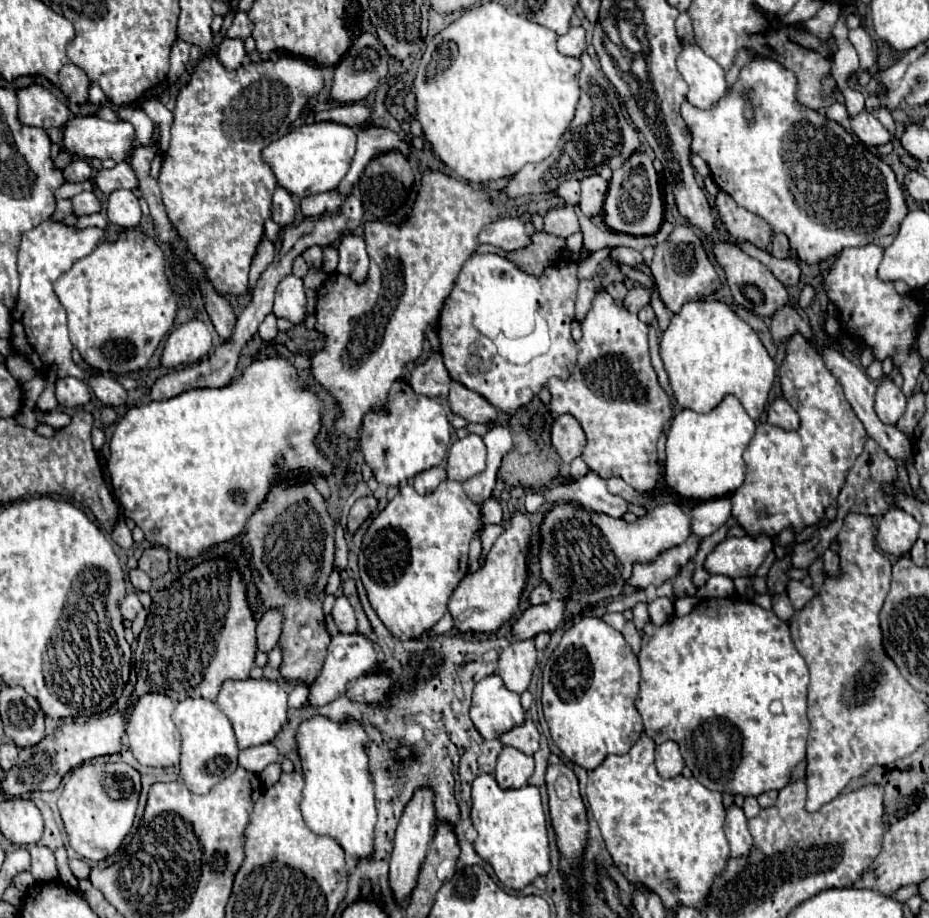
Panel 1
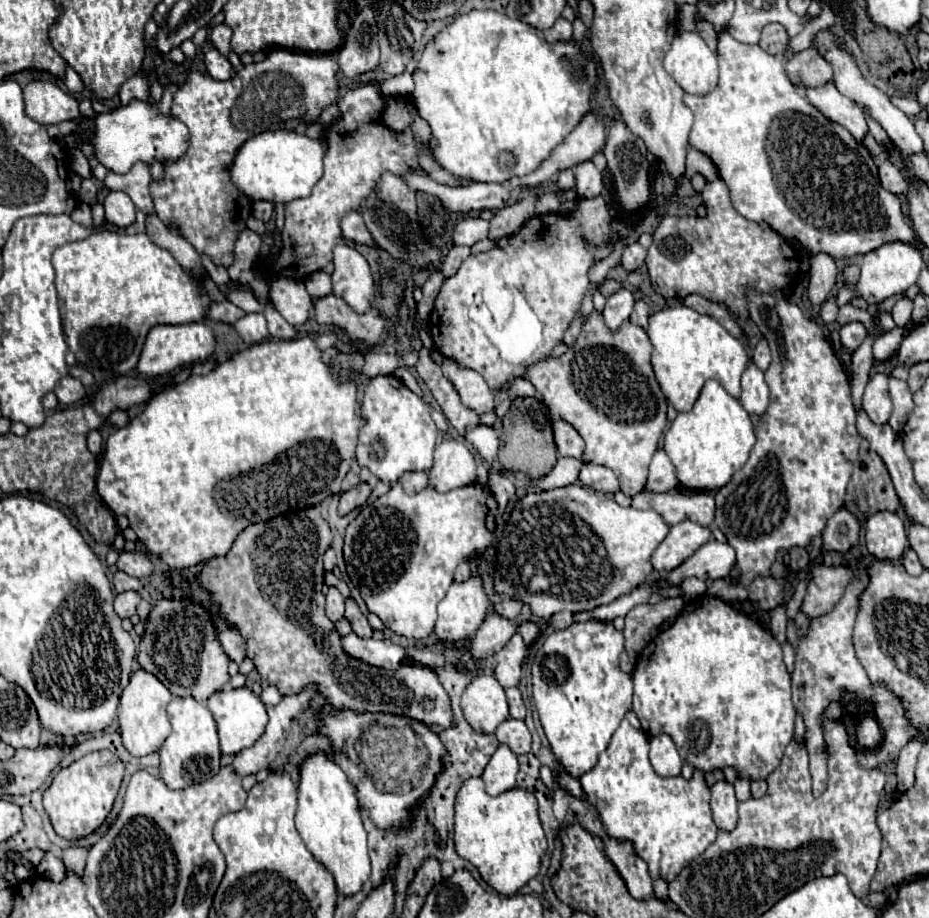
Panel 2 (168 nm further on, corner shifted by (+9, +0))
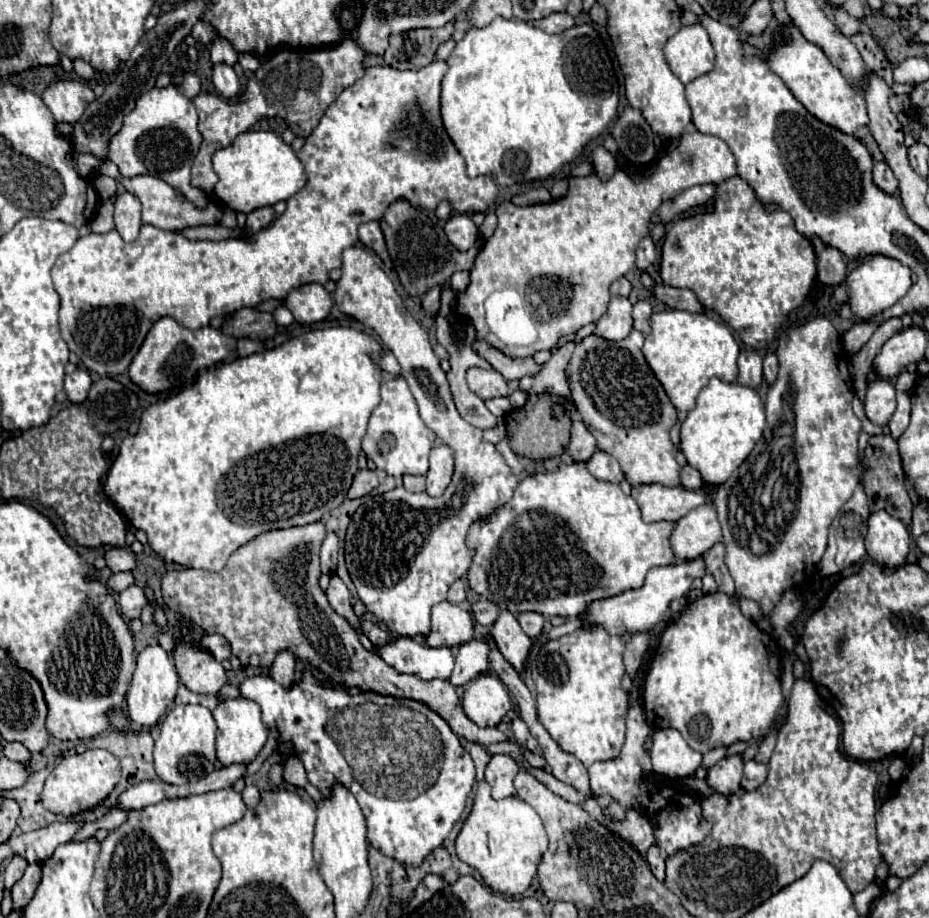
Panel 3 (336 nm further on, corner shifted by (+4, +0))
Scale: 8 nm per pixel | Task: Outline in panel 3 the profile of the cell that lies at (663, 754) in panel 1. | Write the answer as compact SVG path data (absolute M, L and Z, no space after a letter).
M675 729L653 731L651 759L653 771L667 777L693 775L701 765L701 755L697 751L691 751L687 741Z

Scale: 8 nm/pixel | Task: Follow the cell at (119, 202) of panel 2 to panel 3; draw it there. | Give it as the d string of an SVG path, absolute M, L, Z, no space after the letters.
M131 193L117 195L115 201L115 227L125 241L135 241L141 229L141 203Z

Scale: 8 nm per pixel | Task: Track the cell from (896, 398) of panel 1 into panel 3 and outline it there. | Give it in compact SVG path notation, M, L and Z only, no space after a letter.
M877 379L869 385L865 397L865 413L871 423L887 425L891 415L895 413L895 387L887 379Z

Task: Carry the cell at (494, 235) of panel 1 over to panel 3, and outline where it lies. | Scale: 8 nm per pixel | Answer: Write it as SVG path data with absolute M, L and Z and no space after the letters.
M455 213L445 223L445 235L447 235L447 239L451 241L453 247L457 247L459 251L467 251L477 241L479 227L471 221L469 215Z

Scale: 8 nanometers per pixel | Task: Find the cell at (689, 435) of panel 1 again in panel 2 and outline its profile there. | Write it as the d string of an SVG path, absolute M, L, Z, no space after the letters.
M710 379L704 383L692 411L680 413L664 435L664 451L672 459L678 481L690 489L714 491L724 487L732 475L746 463L748 453L756 441L754 425L740 401L724 391L724 387Z

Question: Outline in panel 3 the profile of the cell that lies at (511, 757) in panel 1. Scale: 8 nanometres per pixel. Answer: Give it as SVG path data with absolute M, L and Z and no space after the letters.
M493 755L487 769L485 769L485 781L493 789L495 799L505 799L509 795L515 795L515 775L519 771L519 765L509 755Z

